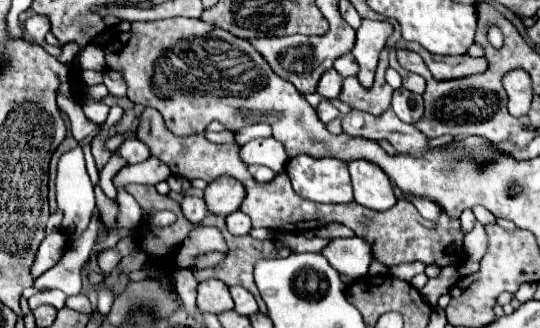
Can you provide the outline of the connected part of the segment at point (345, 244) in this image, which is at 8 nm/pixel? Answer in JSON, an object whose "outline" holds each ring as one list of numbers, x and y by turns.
{"outline":[[362,237,332,239,332,243,326,249,322,249,322,255,338,273,356,279,366,277,368,267,374,261,372,245]]}

